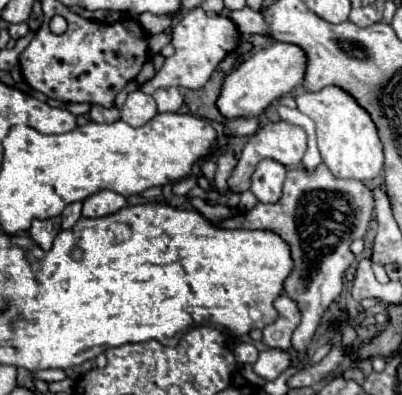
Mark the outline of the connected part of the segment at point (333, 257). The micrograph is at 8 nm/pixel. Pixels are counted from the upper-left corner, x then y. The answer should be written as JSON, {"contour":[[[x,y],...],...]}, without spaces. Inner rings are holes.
{"contour":[[[320,164],[314,172],[306,172],[304,168],[290,170],[280,202],[256,204],[250,212],[234,214],[218,224],[228,230],[270,230],[280,234],[290,246],[294,268],[284,280],[284,292],[296,302],[302,314],[302,320],[292,334],[292,348],[300,362],[306,358],[324,312],[344,288],[344,274],[354,260],[350,244],[356,238],[364,238],[372,220],[372,208],[372,192],[362,182],[336,178],[324,164]]]}

